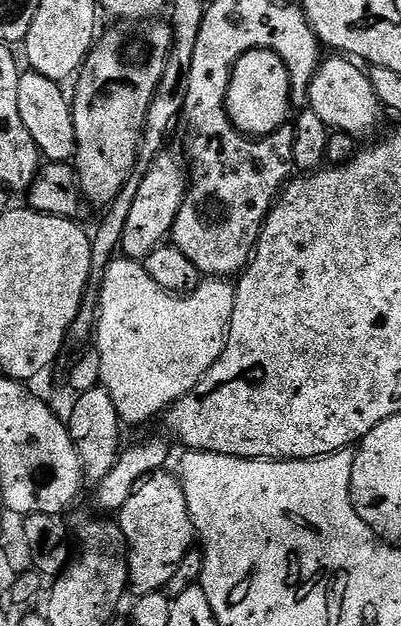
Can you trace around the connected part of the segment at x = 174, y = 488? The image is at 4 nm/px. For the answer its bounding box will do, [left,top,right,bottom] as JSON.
[116,472,195,595]

